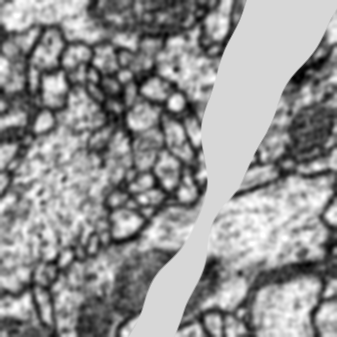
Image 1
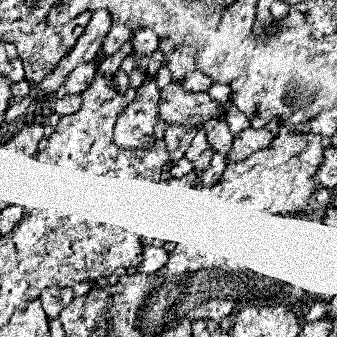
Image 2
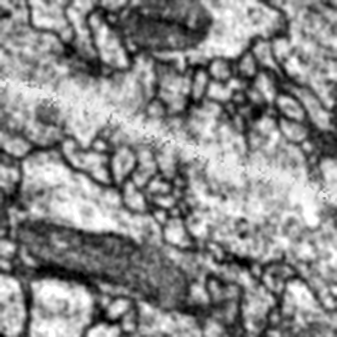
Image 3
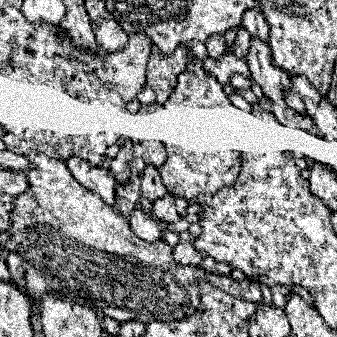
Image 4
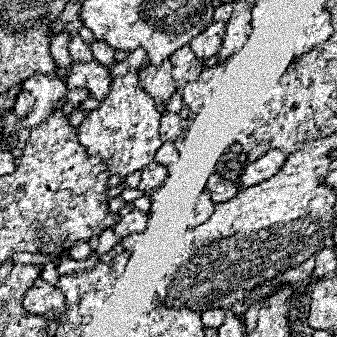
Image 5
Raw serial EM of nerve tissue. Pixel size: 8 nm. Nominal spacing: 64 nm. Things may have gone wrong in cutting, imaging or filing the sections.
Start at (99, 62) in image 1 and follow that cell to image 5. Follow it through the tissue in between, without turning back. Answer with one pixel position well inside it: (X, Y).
(104, 55)

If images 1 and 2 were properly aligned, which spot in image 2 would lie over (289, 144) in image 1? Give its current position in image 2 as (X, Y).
(281, 108)

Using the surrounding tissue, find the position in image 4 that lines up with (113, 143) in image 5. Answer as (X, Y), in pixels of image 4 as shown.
(210, 171)

